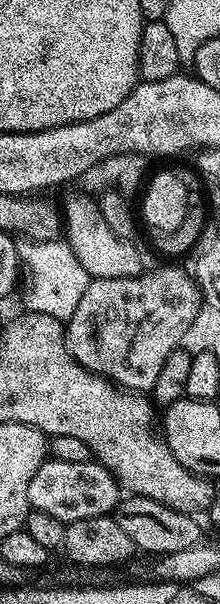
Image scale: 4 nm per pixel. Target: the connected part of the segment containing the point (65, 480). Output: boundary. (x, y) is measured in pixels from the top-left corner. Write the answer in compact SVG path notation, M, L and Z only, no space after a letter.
M47 458L32 474L32 482L28 482L26 495L31 509L35 512L52 514L52 518L60 518L64 525L80 522L80 518L96 518L108 516L117 508L120 489L114 476L102 464L97 462L60 462Z

